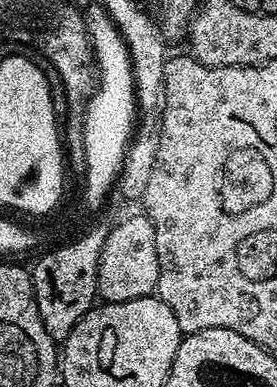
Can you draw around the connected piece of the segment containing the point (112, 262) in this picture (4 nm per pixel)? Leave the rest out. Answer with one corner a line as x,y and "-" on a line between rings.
126,215
107,232
98,264
98,297
106,303
124,303
151,296
158,288
160,263
156,255
156,231
145,215

